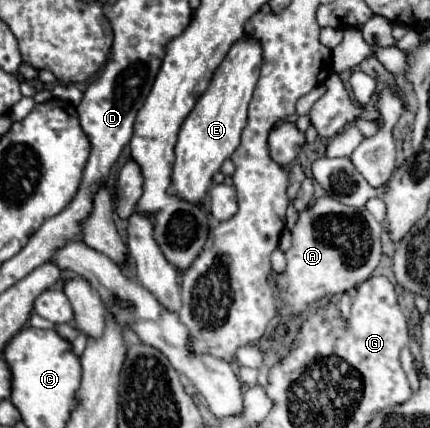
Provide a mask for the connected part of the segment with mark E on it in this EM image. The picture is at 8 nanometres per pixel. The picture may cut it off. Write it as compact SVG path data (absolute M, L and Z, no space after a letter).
M241 39L229 49L227 57L217 67L207 91L197 99L193 111L181 125L175 145L175 165L171 173L169 195L197 205L203 203L213 175L241 143L241 133L247 125L247 107L259 79L259 67L261 45L257 41Z

